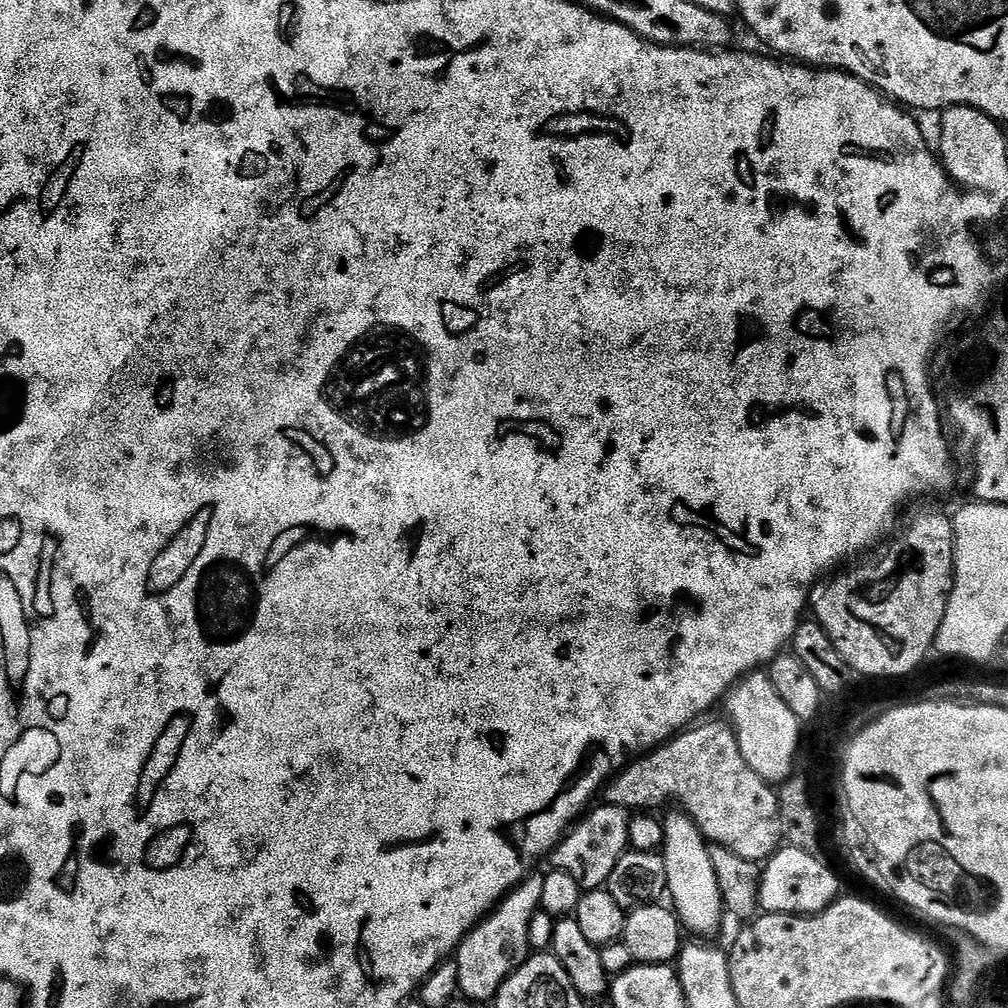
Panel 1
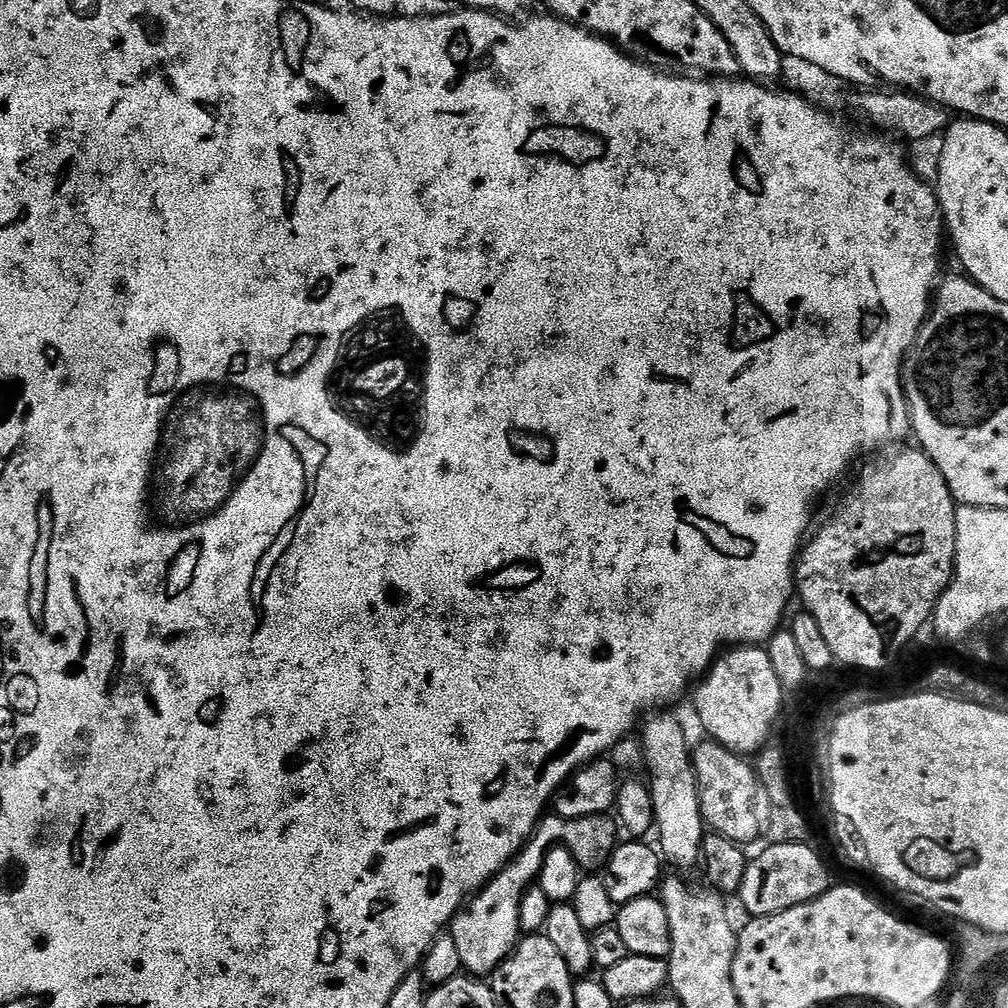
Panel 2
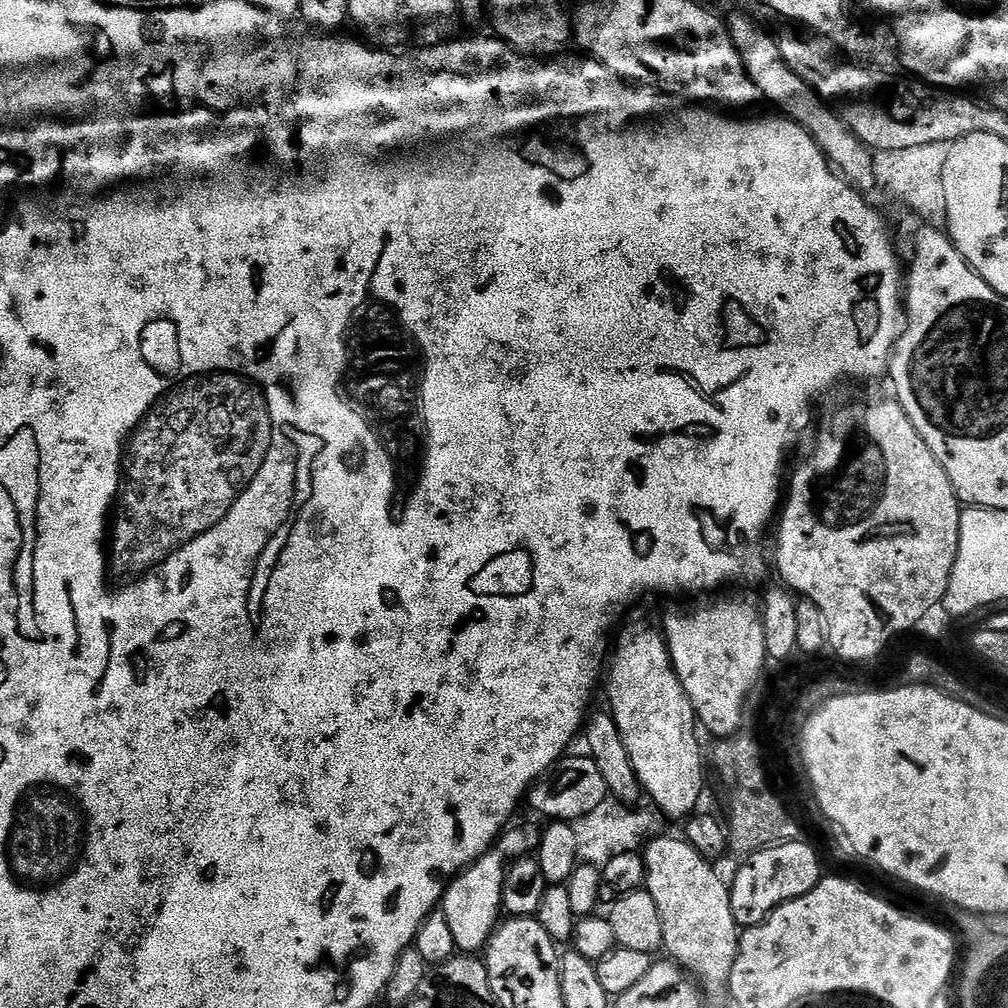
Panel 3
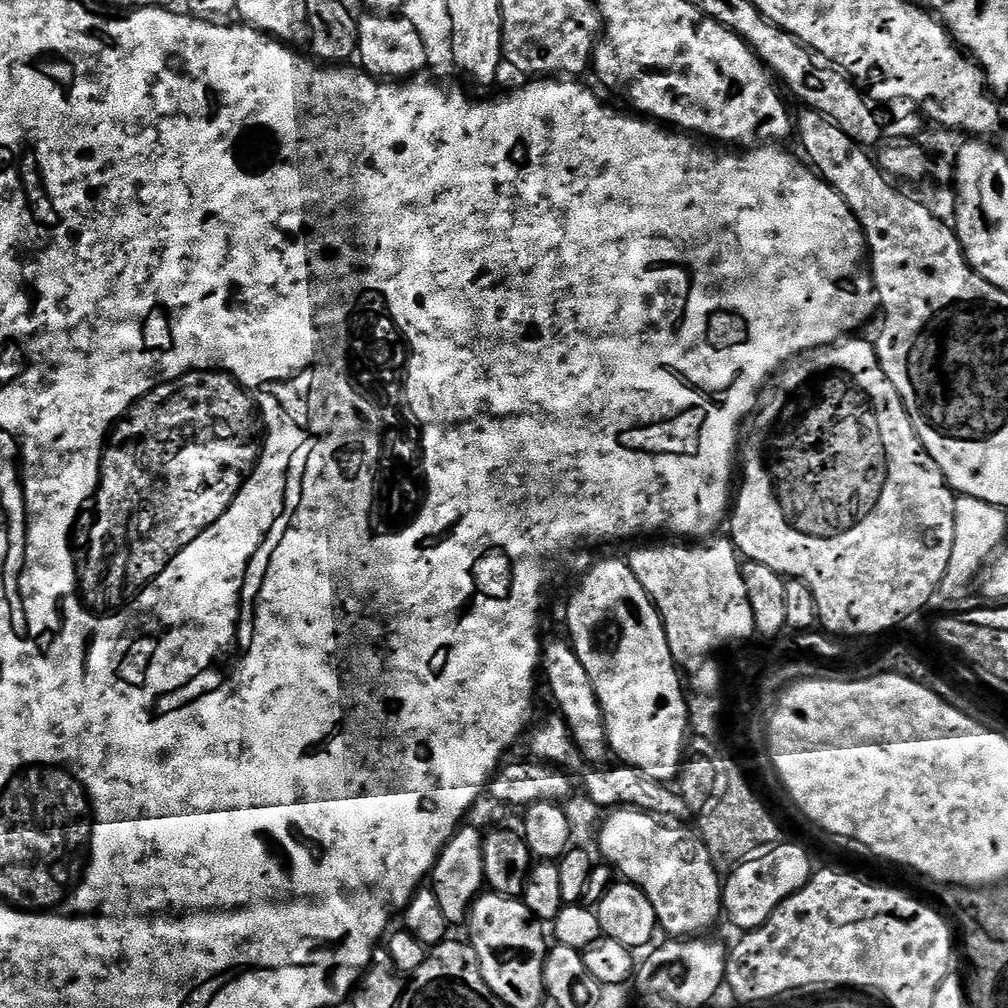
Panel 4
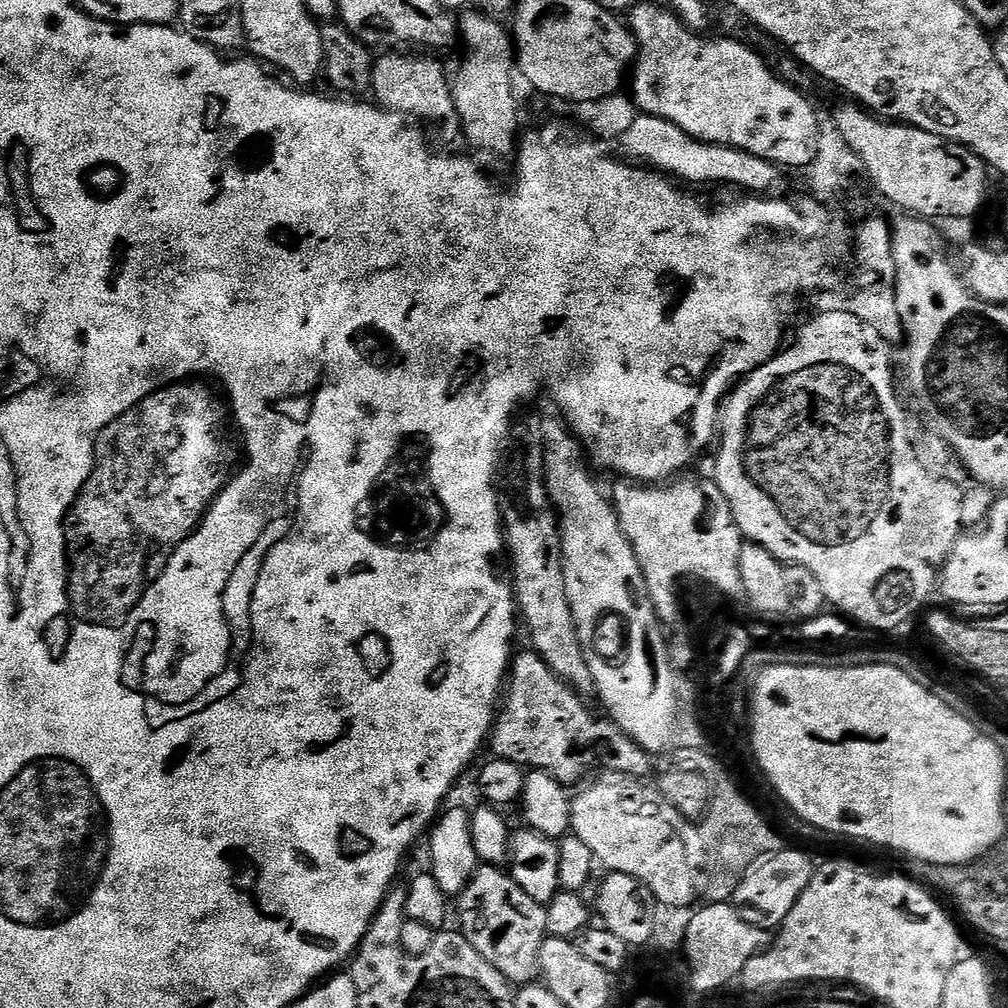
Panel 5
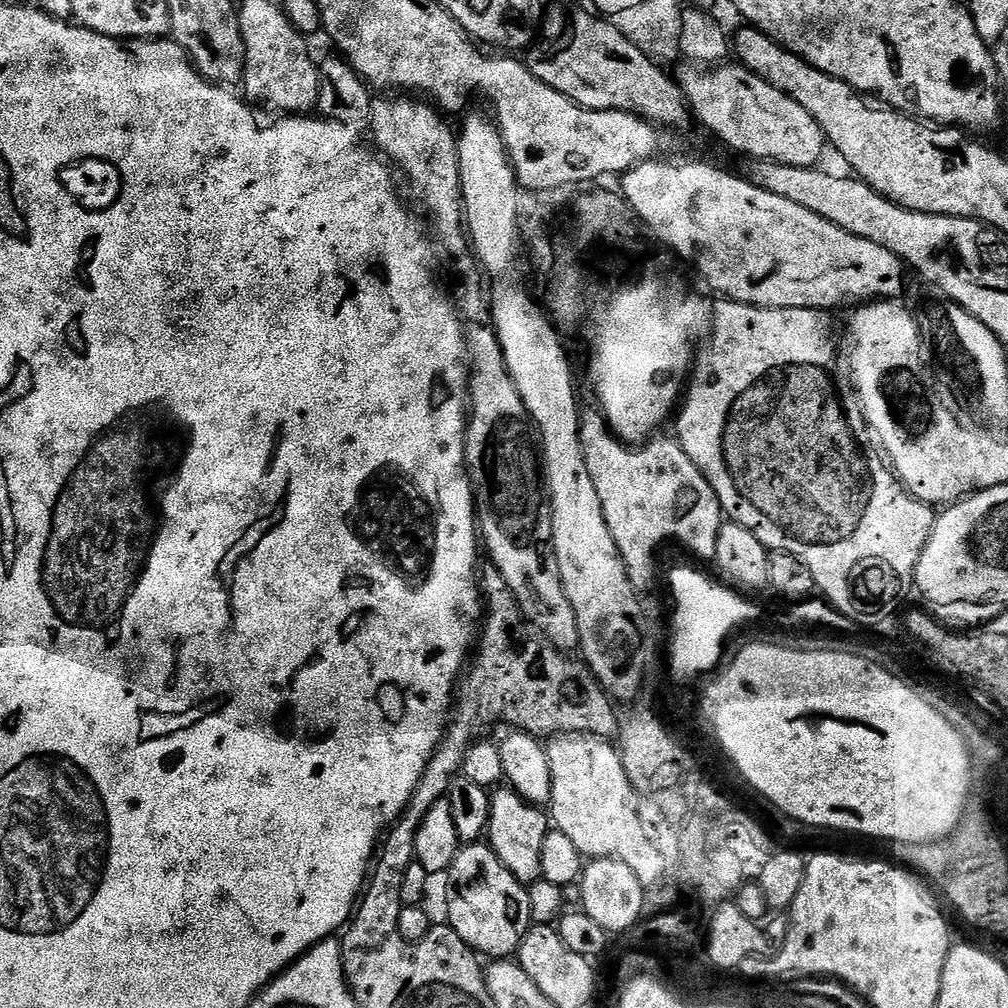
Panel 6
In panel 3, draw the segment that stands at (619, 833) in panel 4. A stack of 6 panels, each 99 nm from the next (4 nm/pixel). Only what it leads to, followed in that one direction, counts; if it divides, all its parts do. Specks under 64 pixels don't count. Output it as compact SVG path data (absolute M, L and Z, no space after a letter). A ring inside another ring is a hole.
M677 836L649 839L642 848L646 891L654 898L654 906L658 906L658 918L662 918L662 948L698 981L705 997L725 999L730 970L734 970L734 958L738 958L742 931L730 906L730 888L712 869L711 859Z

